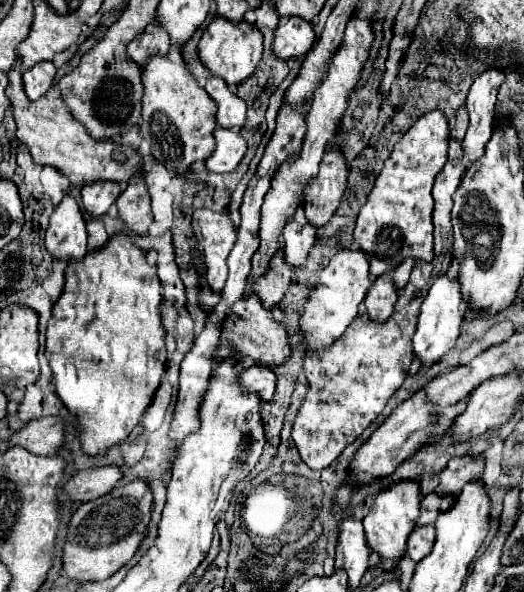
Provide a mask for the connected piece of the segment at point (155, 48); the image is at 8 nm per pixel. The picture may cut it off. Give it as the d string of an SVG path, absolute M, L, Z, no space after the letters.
M150 23L146 27L146 31L128 45L126 57L130 61L134 61L140 69L144 69L144 65L150 61L150 57L166 55L168 51L170 51L168 35L164 35L164 31L160 31L160 27L156 27L156 23Z

